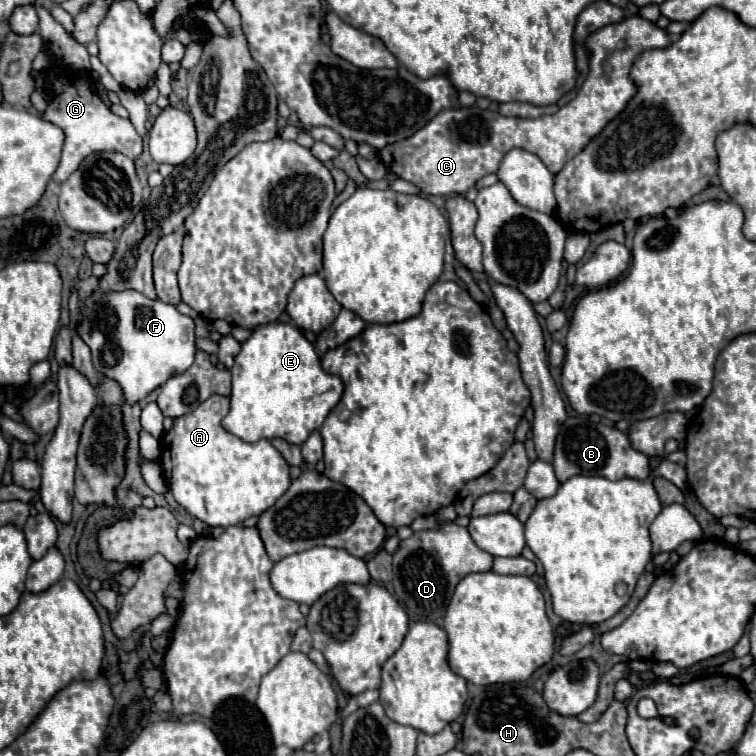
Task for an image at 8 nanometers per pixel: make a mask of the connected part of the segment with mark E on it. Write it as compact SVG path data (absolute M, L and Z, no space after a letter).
M275 321L255 327L249 339L241 343L231 375L231 411L223 419L223 427L249 443L281 437L301 445L311 431L323 425L327 413L343 395L343 381L323 371L315 347L299 327L289 323Z

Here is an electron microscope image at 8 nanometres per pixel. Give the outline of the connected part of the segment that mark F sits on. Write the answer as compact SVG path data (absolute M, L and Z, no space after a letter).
M101 289L93 291L93 295L83 303L83 323L75 331L83 337L83 341L89 345L93 353L93 367L99 375L115 379L125 393L125 399L129 403L145 399L153 389L163 385L167 379L181 375L191 367L195 357L195 321L187 315L181 315L173 305L163 303L159 299L151 301L145 295L127 289L127 291L113 291L103 293Z

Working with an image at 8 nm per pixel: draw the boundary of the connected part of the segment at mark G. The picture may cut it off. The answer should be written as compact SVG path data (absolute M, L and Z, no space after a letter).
M73 73L71 77L59 77L53 83L57 97L51 101L43 119L55 123L65 131L65 145L59 169L53 175L53 181L63 183L79 165L81 161L97 151L119 151L129 159L137 159L141 155L141 135L135 131L131 121L117 117L101 99L93 93L89 85L89 77Z

